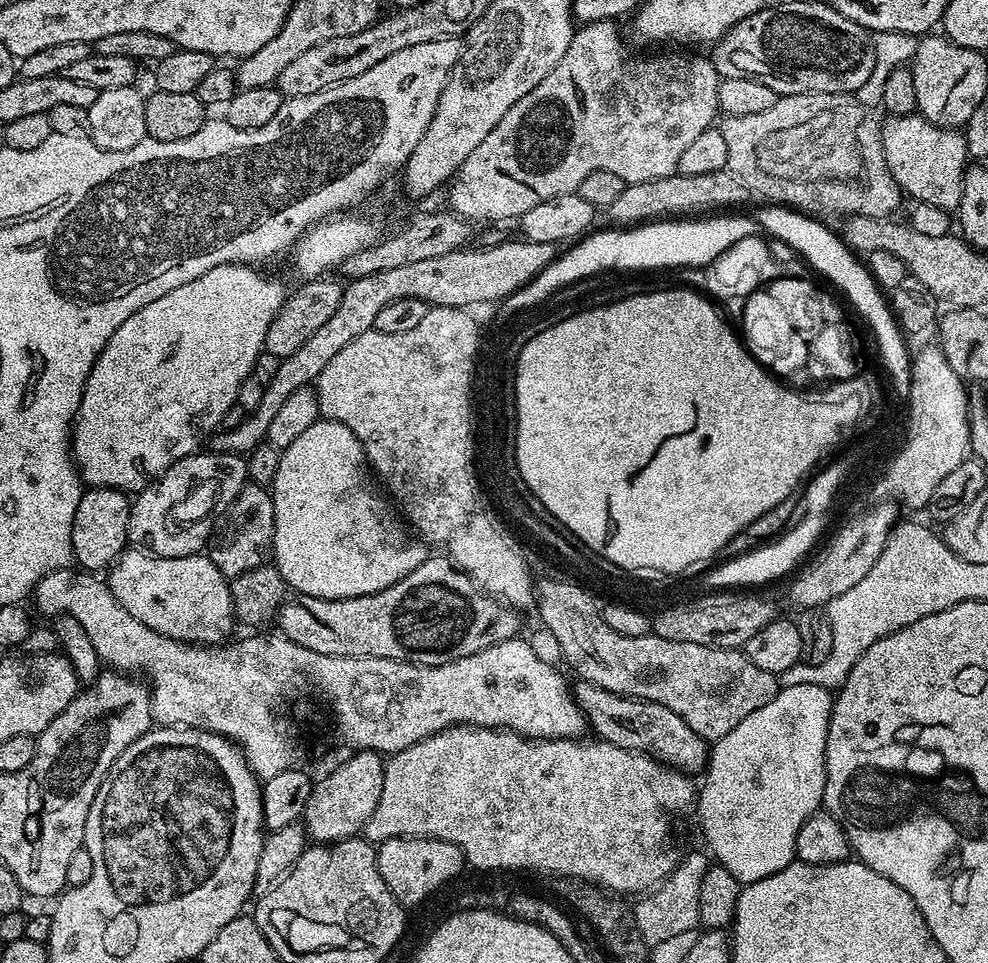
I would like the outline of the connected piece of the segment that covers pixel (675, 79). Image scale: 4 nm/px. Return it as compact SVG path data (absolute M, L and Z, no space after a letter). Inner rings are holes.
M596 20L593 24L584 24L573 31L570 46L566 54L562 54L562 62L558 62L558 66L554 66L554 70L550 70L550 74L546 74L546 78L542 78L542 82L538 82L538 86L534 86L534 90L530 90L526 98L518 98L518 102L514 102L514 106L506 110L502 122L498 122L498 126L494 126L494 130L490 130L490 134L482 138L478 150L474 150L474 154L470 154L466 162L462 162L459 172L447 189L447 192L449 191L447 207L451 211L469 222L512 219L515 221L524 216L526 210L538 206L538 202L575 192L578 186L582 186L582 178L586 178L586 174L592 173L593 170L611 170L614 174L618 174L618 178L622 178L625 184L650 182L654 178L666 178L676 172L678 158L694 143L694 138L698 138L702 130L713 127L715 120L712 119L720 112L718 86L722 77L708 58L704 58L704 61L696 60L693 64L684 56L648 56L645 60L639 60L634 53L628 52L616 26L618 26L616 20Z

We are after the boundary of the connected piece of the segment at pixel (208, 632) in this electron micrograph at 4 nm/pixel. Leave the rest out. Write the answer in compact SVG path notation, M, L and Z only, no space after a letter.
M128 546L107 569L106 583L117 602L126 610L130 610L130 614L134 614L138 622L150 626L150 630L166 638L195 642L201 646L220 646L229 639L227 636L232 632L234 613L230 580L222 574L222 570L218 570L218 566L214 566L207 554L162 558L139 547Z

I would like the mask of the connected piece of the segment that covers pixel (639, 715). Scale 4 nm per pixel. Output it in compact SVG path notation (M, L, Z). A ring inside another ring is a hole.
M580 680L574 688L576 705L584 715L587 727L592 728L599 739L610 742L619 748L631 748L633 752L642 752L653 756L661 764L676 768L680 772L700 774L705 771L710 755L709 741L702 737L674 710L649 700L635 700L610 690L602 690L590 682ZM578 685L578 686L577 686ZM697 772L697 773L696 773Z

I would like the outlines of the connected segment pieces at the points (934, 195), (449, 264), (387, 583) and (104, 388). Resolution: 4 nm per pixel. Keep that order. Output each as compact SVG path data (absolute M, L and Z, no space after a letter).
M888 116L880 124L880 141L886 166L905 197L949 210L959 209L964 185L964 170L970 163L963 131L939 128L924 116Z
M523 238L507 240L480 248L465 246L450 254L438 254L438 258L425 258L422 262L397 266L395 270L378 270L378 274L366 274L366 278L349 279L348 284L343 285L342 302L338 302L334 315L315 334L310 334L310 338L306 338L294 354L283 357L277 363L280 365L276 373L267 377L262 402L258 402L254 411L240 418L244 420L238 421L233 428L225 427L217 431L210 440L211 451L244 456L265 443L270 422L274 422L286 398L290 398L294 390L307 388L317 380L338 350L354 342L354 338L375 329L379 312L390 306L390 302L398 302L398 298L418 298L430 306L465 310L471 309L471 304L488 304L491 300L503 302L530 283L558 255L557 245L550 242L529 242Z
M319 419L280 453L278 474L271 486L274 502L274 542L271 559L293 593L314 598L358 598L394 586L410 570L418 570L430 555L425 541L410 531L389 497L376 489L364 447L350 430L337 420Z
M251 263L214 266L214 270L206 270L206 274L202 274L202 278L194 278L194 282L186 282L186 286L178 286L178 290L170 290L170 294L162 294L162 298L154 298L154 302L150 302L146 306L142 306L142 310L130 314L130 318L126 318L126 322L122 322L122 326L118 326L118 330L114 330L114 334L106 342L102 354L94 362L94 366L86 378L86 386L82 390L82 402L76 411L76 419L72 421L70 451L72 460L76 463L76 470L80 473L80 479L85 485L93 488L117 488L119 492L135 493L137 490L145 488L147 484L151 484L167 468L174 466L174 462L191 456L203 445L200 443L204 439L205 443L225 423L225 421L223 422L224 415L231 408L237 407L238 390L242 386L242 382L246 382L246 378L253 375L255 368L252 367L255 366L256 359L264 352L266 330L270 330L270 322L274 322L278 310L286 299L286 291L284 292L283 286L256 268L259 267L253 266Z

